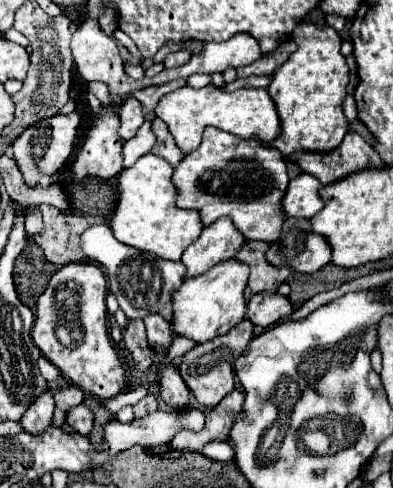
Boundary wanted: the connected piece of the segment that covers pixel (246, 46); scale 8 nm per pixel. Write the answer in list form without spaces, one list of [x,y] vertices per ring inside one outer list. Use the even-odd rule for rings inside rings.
[[[237,33],[229,41],[205,43],[203,51],[193,55],[185,65],[163,71],[165,75],[161,73],[161,83],[167,83],[167,81],[179,79],[179,77],[183,79],[193,73],[207,73],[207,75],[221,73],[227,67],[249,65],[249,63],[257,61],[259,57],[261,57],[259,41],[249,33]]]

